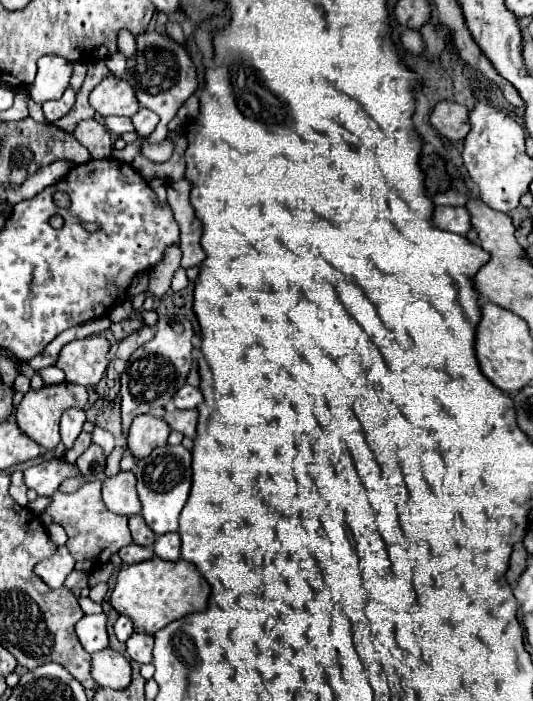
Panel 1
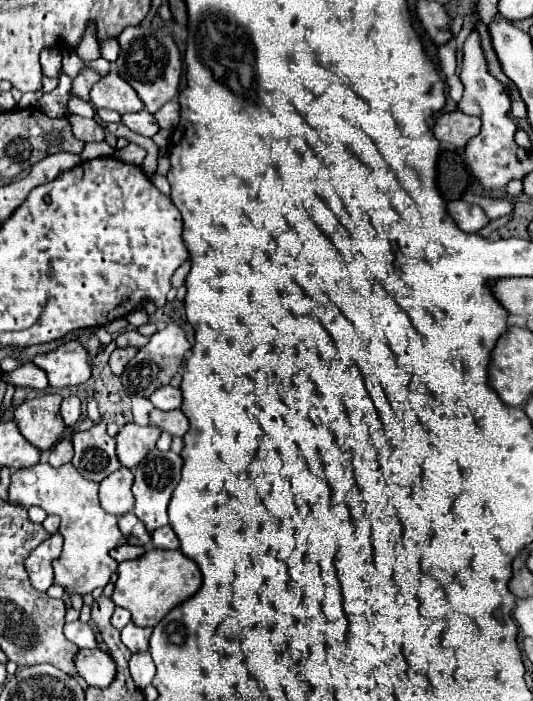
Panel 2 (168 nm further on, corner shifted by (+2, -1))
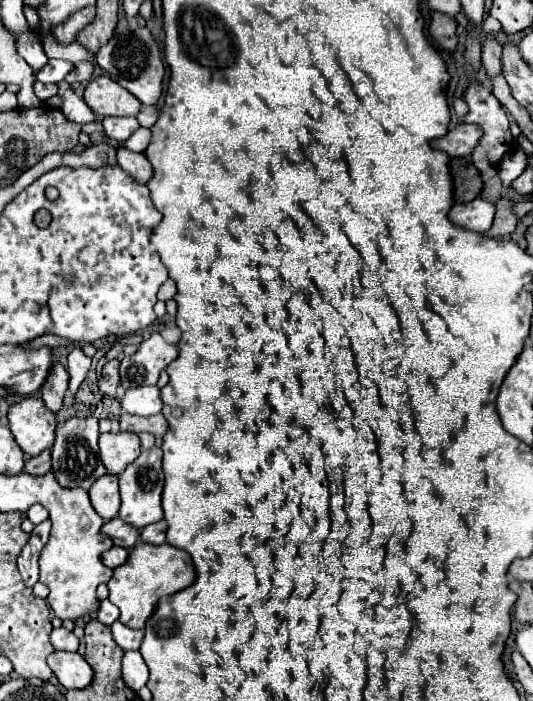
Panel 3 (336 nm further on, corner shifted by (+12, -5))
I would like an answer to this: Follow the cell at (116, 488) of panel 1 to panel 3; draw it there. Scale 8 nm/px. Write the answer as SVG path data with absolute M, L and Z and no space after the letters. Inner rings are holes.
M102 475L92 487L90 487L90 499L96 509L96 513L108 521L118 515L120 509L120 495L116 491L116 477L114 475Z

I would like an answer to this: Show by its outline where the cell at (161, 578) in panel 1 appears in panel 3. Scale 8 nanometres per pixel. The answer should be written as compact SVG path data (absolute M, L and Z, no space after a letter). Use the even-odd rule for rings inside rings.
M156 521L142 529L142 541L130 551L128 561L114 569L114 579L108 581L110 601L120 609L120 623L132 629L144 629L160 597L182 591L194 581L194 563L184 549L172 547L166 541L166 521ZM152 543L152 545L150 545ZM164 543L164 545L162 545Z

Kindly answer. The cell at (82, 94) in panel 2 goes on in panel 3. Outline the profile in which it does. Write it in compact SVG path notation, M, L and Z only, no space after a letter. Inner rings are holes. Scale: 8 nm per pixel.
M80 61L80 63L76 63L74 69L68 73L66 81L68 81L68 83L74 83L74 81L86 83L86 81L92 77L92 71L94 71L94 63L90 63L90 61Z

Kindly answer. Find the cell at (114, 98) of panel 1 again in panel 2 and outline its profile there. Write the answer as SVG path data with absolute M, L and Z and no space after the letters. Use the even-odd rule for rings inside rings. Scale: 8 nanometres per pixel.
M114 71L104 75L92 87L90 101L98 109L112 109L112 111L118 111L120 115L132 113L132 111L138 111L144 107L144 105L140 105L140 97L136 95L136 91Z

